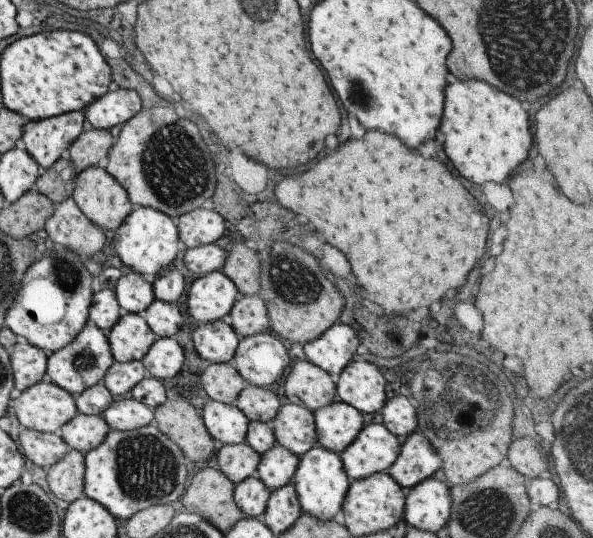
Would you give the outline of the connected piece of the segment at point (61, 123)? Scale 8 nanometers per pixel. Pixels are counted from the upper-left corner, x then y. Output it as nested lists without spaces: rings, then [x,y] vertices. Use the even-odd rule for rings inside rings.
[[[76,111],[42,120],[26,120],[21,140],[37,165],[49,169],[84,132],[85,119],[83,111]]]

